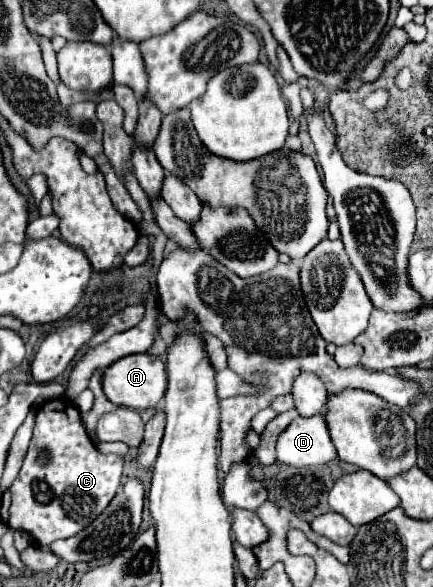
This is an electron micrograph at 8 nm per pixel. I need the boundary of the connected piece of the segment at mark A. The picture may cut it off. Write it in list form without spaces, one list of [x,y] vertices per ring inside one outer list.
[[[130,354],[126,358],[120,358],[118,362],[110,364],[102,374],[102,390],[110,402],[116,406],[126,406],[132,410],[146,410],[154,408],[160,398],[166,392],[166,370],[164,362],[158,356],[150,354]]]

